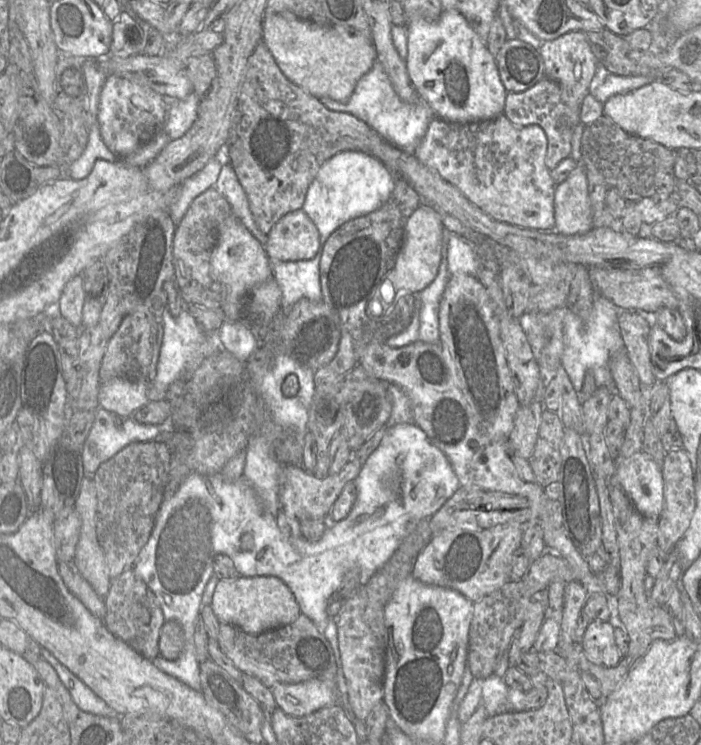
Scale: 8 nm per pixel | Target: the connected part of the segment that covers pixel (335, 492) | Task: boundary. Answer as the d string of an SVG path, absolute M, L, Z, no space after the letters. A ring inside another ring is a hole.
M363 463L345 465L337 474L329 474L324 479L317 479L301 466L285 466L279 477L279 500L281 510L299 521L302 519L325 519L347 483L354 482Z

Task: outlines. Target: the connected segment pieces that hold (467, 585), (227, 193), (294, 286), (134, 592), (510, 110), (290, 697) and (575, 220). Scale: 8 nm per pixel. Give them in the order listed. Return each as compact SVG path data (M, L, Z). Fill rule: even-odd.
M509 522L489 529L446 529L435 534L416 557L411 574L428 585L456 590L477 602L511 581L512 559L520 548L527 522Z
M230 163L224 165L221 173L211 188L216 188L231 206L233 214L261 243L265 244L267 237L258 229L249 208L247 195L241 186L234 168Z
M321 249L316 256L302 261L272 262L273 276L282 292L282 311L288 311L301 298L311 301L322 299L319 262Z
M133 567L111 581L109 592L104 598L104 603L106 606L106 614L103 619L103 624L110 633L124 641L145 659L152 661L154 658L160 656L159 636L166 620L155 595L142 578L134 572ZM132 603L141 603L149 609L151 619L148 624L134 621L130 615Z
M545 77L523 92L508 92L503 114L515 126L536 124L546 133L548 139L545 164L553 170L563 159L571 156L574 130L581 123L580 108L571 92L558 82Z
M310 679L299 683L277 683L271 691L277 706L291 717L303 717L337 703L337 685L333 681Z
M582 165L555 186L554 216L554 230L563 235L585 234L593 228L588 181Z

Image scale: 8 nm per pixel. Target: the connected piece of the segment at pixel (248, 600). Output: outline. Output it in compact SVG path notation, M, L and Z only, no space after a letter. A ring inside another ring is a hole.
M273 576L220 579L210 607L221 623L231 624L249 634L260 634L285 626L302 614L289 587L281 579Z

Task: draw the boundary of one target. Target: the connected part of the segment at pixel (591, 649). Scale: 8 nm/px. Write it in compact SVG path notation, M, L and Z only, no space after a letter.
M595 620L588 625L581 646L590 662L604 667L616 667L622 660L614 629L615 626L610 621Z

